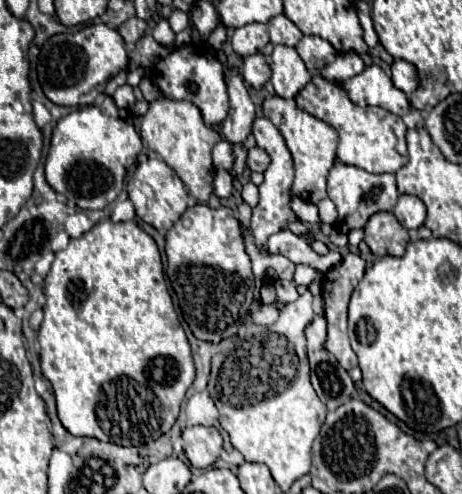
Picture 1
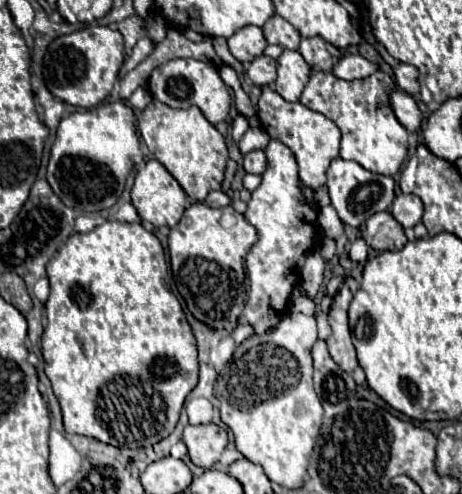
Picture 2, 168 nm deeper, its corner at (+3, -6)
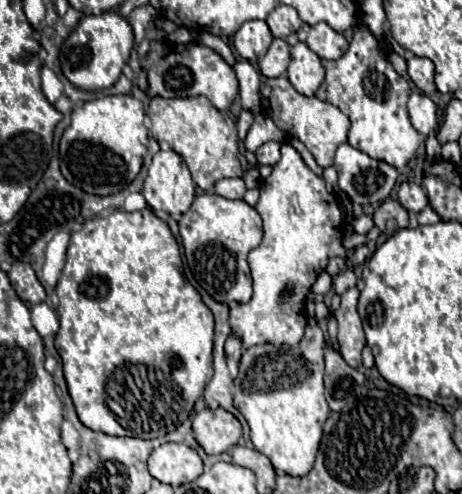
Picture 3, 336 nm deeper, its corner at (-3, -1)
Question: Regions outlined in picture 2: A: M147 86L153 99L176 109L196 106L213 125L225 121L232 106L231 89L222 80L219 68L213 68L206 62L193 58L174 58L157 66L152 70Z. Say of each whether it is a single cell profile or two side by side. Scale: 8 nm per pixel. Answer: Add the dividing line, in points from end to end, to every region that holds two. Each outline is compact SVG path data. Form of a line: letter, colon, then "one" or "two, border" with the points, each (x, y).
A: one

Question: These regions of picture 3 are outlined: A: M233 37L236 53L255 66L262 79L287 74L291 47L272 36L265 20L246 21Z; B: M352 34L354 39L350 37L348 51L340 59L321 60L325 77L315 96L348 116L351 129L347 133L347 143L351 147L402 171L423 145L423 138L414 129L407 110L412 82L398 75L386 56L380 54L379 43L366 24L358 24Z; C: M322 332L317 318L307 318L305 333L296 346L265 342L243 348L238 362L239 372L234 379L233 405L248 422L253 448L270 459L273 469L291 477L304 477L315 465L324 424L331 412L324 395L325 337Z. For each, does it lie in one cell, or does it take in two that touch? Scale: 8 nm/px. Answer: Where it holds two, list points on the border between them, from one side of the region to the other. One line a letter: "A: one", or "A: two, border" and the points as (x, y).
A: two, border (274, 37), (267, 50), (257, 61), (256, 66)
B: one
C: one

